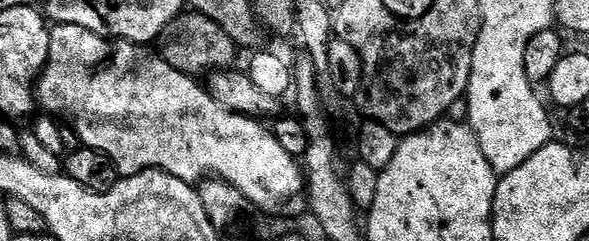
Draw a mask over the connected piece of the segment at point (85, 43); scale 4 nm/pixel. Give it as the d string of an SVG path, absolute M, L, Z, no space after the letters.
M55 25L51 29L51 38L49 39L49 59L37 82L37 101L44 114L58 119L70 132L72 129L79 136L78 144L80 146L104 153L118 167L123 177L132 177L138 173L144 173L147 169L159 169L162 173L168 173L188 183L198 183L212 177L237 187L237 191L241 191L241 195L245 195L245 199L249 199L249 203L256 205L264 215L270 215L272 218L274 218L273 216L295 217L299 212L304 212L307 209L307 195L300 162L281 148L281 143L277 143L274 132L268 126L266 129L263 126L266 124L262 120L237 115L233 111L225 111L225 107L221 107L221 103L213 100L207 93L206 88L200 82L198 85L195 81L198 80L194 76L169 67L169 63L165 63L165 59L150 48L135 45L131 41L117 41L110 37L102 37L93 31L85 31L85 27Z

